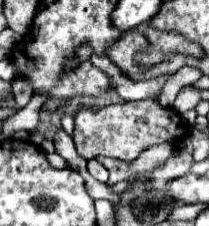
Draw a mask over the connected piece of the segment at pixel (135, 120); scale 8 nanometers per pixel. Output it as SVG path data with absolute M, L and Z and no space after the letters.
M147 98L139 102L121 102L105 106L97 112L93 110L79 110L75 114L75 132L73 142L77 152L89 160L93 156L111 156L119 160L133 160L137 158L145 148L165 142L165 140L181 140L185 134L185 128L181 124L179 114L175 114L171 108L163 108L157 98Z

